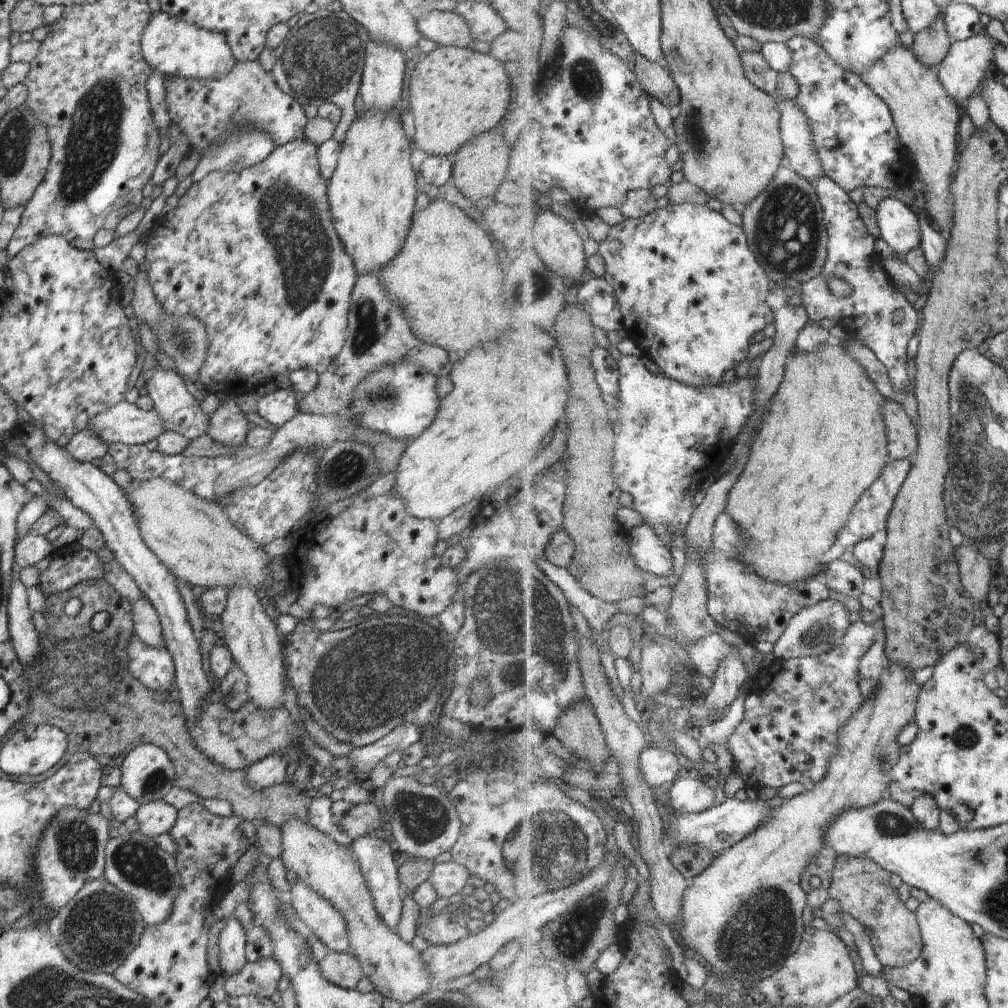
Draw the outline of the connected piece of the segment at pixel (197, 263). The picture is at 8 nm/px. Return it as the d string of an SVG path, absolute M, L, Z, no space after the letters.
M305 136L302 138L297 138L295 141L287 142L286 144L277 146L262 162L256 163L255 165L246 167L241 171L236 173L221 173L220 171L212 171L208 173L204 178L201 178L198 182L193 182L190 188L185 192L185 194L179 198L178 204L166 214L165 217L158 216L156 224L153 228L147 233L150 235L150 240L146 242L146 255L145 255L145 267L149 276L149 285L152 287L154 296L156 300L160 303L160 306L165 310L165 313L170 313L175 317L185 317L186 315L192 315L196 317L198 321L204 323L207 337L209 340L209 347L207 350L207 355L204 361L204 364L201 366L198 381L202 382L205 386L205 391L207 394L226 394L226 395L242 395L245 393L252 393L263 384L267 382L274 381L276 376L280 374L289 375L291 372L300 370L300 369L310 369L318 374L324 372L330 362L334 360L341 353L343 344L345 343L347 337L347 320L348 320L348 311L351 303L352 289L354 288L356 279L357 279L357 270L355 269L354 261L352 257L345 251L344 245L332 224L332 215L329 205L329 200L327 197L327 181L322 178L322 175L319 171L319 164L317 159L318 147L313 142L310 142Z

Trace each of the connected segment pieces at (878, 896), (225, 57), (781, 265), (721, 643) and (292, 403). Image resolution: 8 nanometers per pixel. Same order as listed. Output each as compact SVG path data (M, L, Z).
M839 855L830 896L838 899L851 916L870 931L873 946L883 966L905 967L916 962L924 952L925 940L917 911L912 912L892 886L892 871L868 857Z
M162 10L151 14L141 34L140 44L143 59L163 74L206 80L228 74L236 64L224 34L191 25Z
M782 166L768 190L742 216L750 248L776 286L785 280L797 280L804 286L823 274L829 257L825 208L816 185L796 169Z
M712 633L687 648L693 668L702 676L716 678L722 660L732 652L733 646L720 634Z
M277 388L257 399L256 412L270 424L281 427L300 412L297 408L298 399L299 397L292 390Z

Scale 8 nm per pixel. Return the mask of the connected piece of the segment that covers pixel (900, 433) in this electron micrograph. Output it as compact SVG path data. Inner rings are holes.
M888 399L885 418L889 430L889 446L894 461L913 459L919 450L919 427L908 416L902 402Z

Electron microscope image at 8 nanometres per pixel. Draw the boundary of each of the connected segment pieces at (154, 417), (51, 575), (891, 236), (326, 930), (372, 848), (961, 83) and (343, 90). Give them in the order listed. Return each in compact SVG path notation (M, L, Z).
M125 400L97 414L86 429L92 429L107 445L144 445L166 431L156 409L142 410Z
M79 541L56 548L48 559L48 567L39 572L37 584L45 598L55 592L70 590L82 581L96 582L104 576L98 555L85 549Z
M896 197L887 198L877 210L882 238L902 258L923 241L922 222L906 202Z
M298 880L291 887L291 905L299 919L334 952L350 952L347 928L342 915L313 888Z
M366 835L353 840L350 845L353 855L361 868L364 880L368 884L373 898L373 905L379 914L381 921L390 929L395 930L401 919L403 909L403 895L401 882L399 881L398 863L394 860L395 852L390 849L388 842L375 838L374 835Z
M988 31L965 41L954 41L950 54L940 65L939 75L946 90L956 102L971 99L976 90L987 82L988 74L994 70L994 66L997 67L997 50L1000 46L1000 41L992 38Z
M318 9L309 14L304 12L298 22L289 28L288 36L276 48L277 63L271 70L271 76L278 85L278 88L289 94L300 106L314 105L319 107L321 104L332 103L341 110L340 122L335 126L332 139L340 144L346 136L350 124L357 117L355 100L361 85L361 76L365 63L365 46L370 34L366 27L356 22L346 11L332 12L327 9Z

